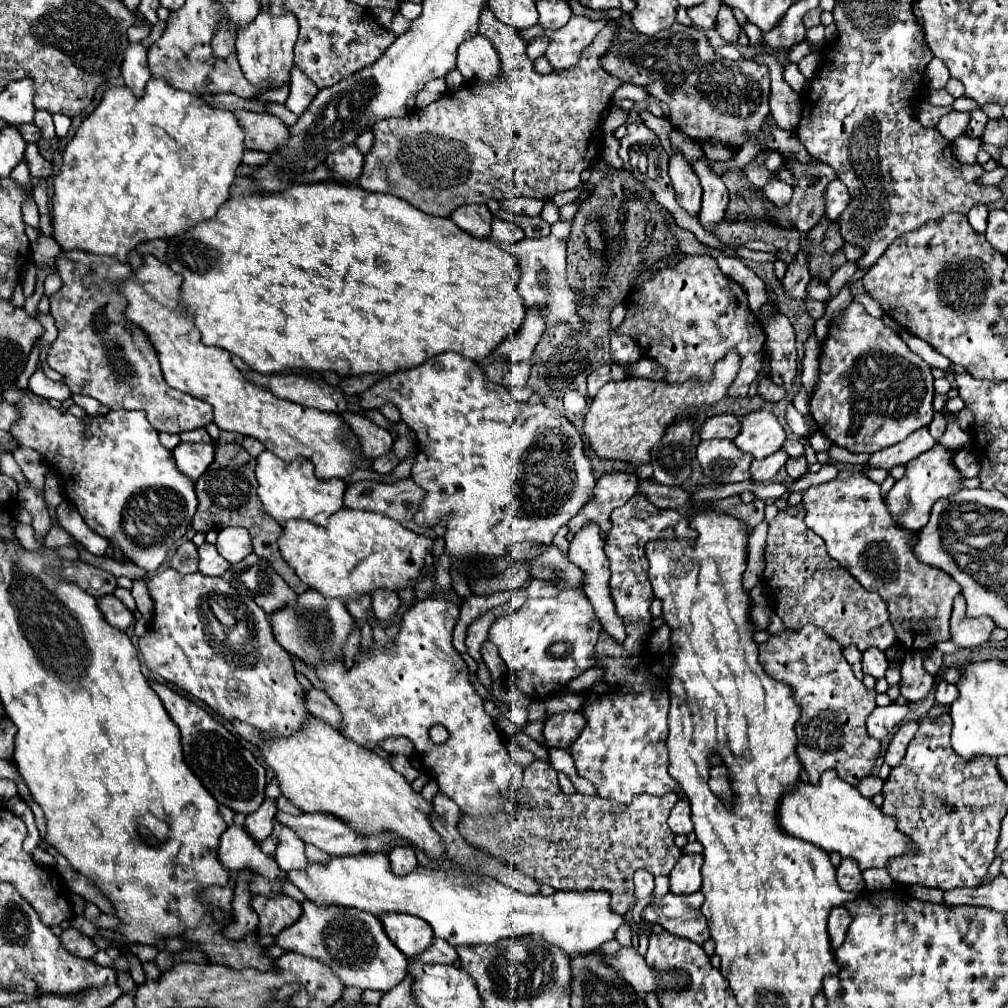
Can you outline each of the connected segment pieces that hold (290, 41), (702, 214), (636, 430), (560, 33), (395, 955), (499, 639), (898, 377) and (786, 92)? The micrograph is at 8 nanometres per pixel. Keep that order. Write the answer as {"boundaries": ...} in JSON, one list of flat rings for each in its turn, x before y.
{"boundaries":[[[259,13,245,29,237,35,237,59,245,73,245,79,259,89,277,89,281,85,289,85,291,69,293,69,293,45,297,41,299,23,295,15,273,17,269,13]],[[697,159,693,165,693,171,701,179,703,187,703,205,699,211,699,223,711,231,715,225,719,225,725,217,725,207,729,203,729,191,719,175,713,173,709,163,705,159]],[[729,353,715,365,713,379,709,383,703,381,685,381,683,385,669,385,665,381,639,379,629,377,623,381,611,381,593,397,589,411,583,417,583,437,587,447,599,459,625,461,635,467,641,467,651,461,651,447,663,437,665,427,669,427,685,409,697,409,705,405,713,405,715,401,727,395,729,385,733,383,739,371,741,357,737,353]],[[571,15,569,23,563,25,561,29,555,29,555,31,545,31,543,27,539,25,533,25,531,29,525,29,521,31,521,35,531,41,535,37,549,37,549,47,545,51,545,59,557,69,567,69,567,67,573,67,577,61,579,61,579,55,581,51,597,37,597,33,607,25,609,21,607,19,601,19,601,21,591,21,587,17,581,17,581,15]],[[309,899,301,907,301,919,275,937,275,943,285,951,295,951,329,965,347,987,387,993,403,981,407,975,407,957,389,941,379,917,345,907,321,907]],[[565,589,557,597,529,599,519,611,499,617,488,631,488,639,498,648,508,671,529,683,529,697,543,699,597,665,595,643,599,633,601,625,587,595,581,589]],[[851,303,841,315,833,317,829,321,829,333,827,333,827,339,823,341,823,347,821,347,821,355,819,355,819,377,817,377,817,385,811,393,811,401,809,401,809,407,811,407,811,417,815,419,815,423,819,425,821,433,825,433,835,445,851,451,851,453,875,453,875,451,881,451,885,447,891,447,893,443,899,443,903,439,907,439,913,431,921,429,921,427,927,427,935,415,935,409,933,409,933,375,931,375,931,367,919,357,915,355,907,345,905,341,899,337,897,331,889,329,881,319,875,319,871,317,861,303]],[[759,55,755,61,765,63,771,71,771,115,775,123,793,131,801,119,801,95,795,93,783,79,783,65,773,55]]]}

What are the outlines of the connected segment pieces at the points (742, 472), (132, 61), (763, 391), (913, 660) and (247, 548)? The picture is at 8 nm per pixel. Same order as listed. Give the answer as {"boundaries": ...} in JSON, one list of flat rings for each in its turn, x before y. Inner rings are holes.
{"boundaries":[[[709,439,701,441,697,447,697,459,703,467,703,473,717,483,739,483,749,481,749,465,753,457,741,451,729,439]],[[131,43,127,47,121,75,125,85,133,91,133,95,141,95,145,91,145,85,151,79,151,71,147,67,147,49,143,45]],[[765,377,759,382,757,393,760,394,764,400,773,402,777,402,777,399,783,399,786,394,784,389,775,385,769,377]],[[909,651,905,653,905,661,901,665,901,695,907,701,923,699,933,687,933,675,929,675,921,665,921,653]],[[225,527,217,533,217,543,215,543,219,555,227,559,229,563,243,561,247,555,253,553,251,545,251,535,243,527]]]}

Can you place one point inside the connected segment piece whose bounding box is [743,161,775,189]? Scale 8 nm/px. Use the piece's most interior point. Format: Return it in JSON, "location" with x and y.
{"location":[758,175]}

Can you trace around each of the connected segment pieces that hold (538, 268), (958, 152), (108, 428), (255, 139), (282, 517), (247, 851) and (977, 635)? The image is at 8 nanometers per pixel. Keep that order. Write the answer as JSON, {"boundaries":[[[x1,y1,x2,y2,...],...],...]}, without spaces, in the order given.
{"boundaries":[[[557,221,553,225,553,231,549,237,523,239,521,243,515,243,515,245,499,243,499,247,519,259,519,265,521,265,519,293,525,301,525,307,527,309,539,307,547,327,553,327,553,325,559,325,561,321,565,321,569,325,569,331,579,335,579,333,585,333,585,319,581,319,581,315,579,315,581,297,567,283,567,271,565,271,565,241,569,237,569,231,571,231,571,223]],[[961,135,959,139,953,141,953,152,961,163,969,163,975,165,977,163,977,151,981,149,981,141,979,139,971,139,967,135]],[[33,395,15,401,21,419,11,427,11,435,21,447,35,449,59,473,67,499,77,507,83,521,101,537,113,539,135,565,145,571,155,571,167,557,167,551,185,535,191,517,197,509,195,483,183,475,173,459,173,453,159,443,157,431,147,421,143,411,109,411,103,417,77,419,71,413,61,413,47,399]],[[237,111,233,113,245,131,245,147,253,151,273,151,287,139,287,125,267,113]],[[263,451,257,457,257,495,263,503,263,509,267,515,271,515,277,523,285,525,289,519,305,519,315,525,327,525,329,517,343,509,343,493,345,493,345,483,341,479,335,479,335,483,323,481,315,477,313,465,309,465,307,459,295,459,291,463,285,463,271,451]],[[233,823,221,835,219,861,221,861,221,865,225,865,231,871,251,869,251,871,257,871,259,875,265,875,265,879,279,879,279,883,283,887,283,895,289,895,289,897,297,899,299,903,305,901,305,895,297,887,293,887,293,883,289,883,285,879,285,871,281,871,277,867,275,859,267,857,259,849,259,843,253,843,253,839,249,839,249,835,245,835,243,825]],[[961,595,955,597,951,613,953,643,961,647,977,647,989,639,993,629,995,625,989,617,975,617,975,619,965,617,965,599,961,599]]]}

